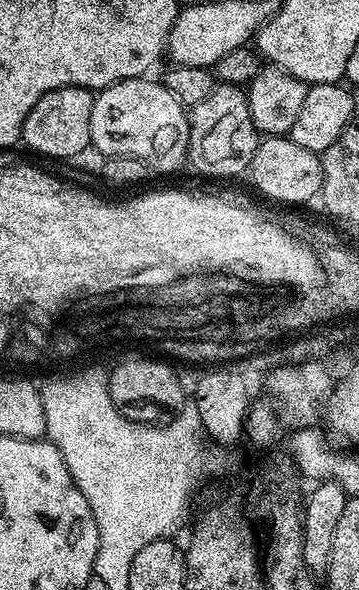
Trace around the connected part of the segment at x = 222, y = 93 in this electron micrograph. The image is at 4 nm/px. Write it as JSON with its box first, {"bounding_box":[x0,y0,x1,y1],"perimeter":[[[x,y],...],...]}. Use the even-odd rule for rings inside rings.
{"bounding_box":[187,85,262,178],"perimeter":[[[213,85],[210,96],[188,114],[187,161],[208,178],[232,178],[247,171],[254,152],[262,141],[248,111],[248,95],[239,85]]]}

